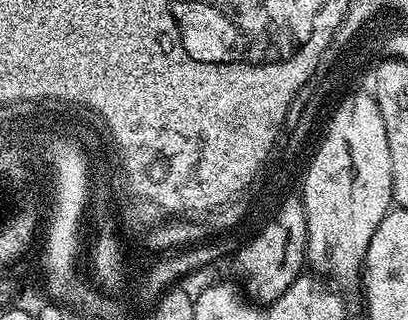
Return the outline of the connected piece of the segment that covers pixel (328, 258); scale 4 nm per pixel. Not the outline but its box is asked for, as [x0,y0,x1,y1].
[306,97,391,281]

